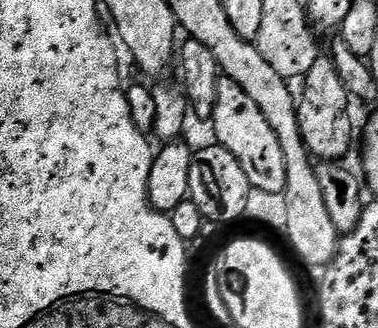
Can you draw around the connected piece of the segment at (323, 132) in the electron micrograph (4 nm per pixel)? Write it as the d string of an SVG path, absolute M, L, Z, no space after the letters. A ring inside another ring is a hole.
M327 56L319 57L313 68L310 68L305 84L307 87L303 91L300 89L297 94L297 124L301 128L307 151L312 159L319 162L338 163L350 152L351 137L355 134L354 128L351 127L352 99L343 86L335 63Z

